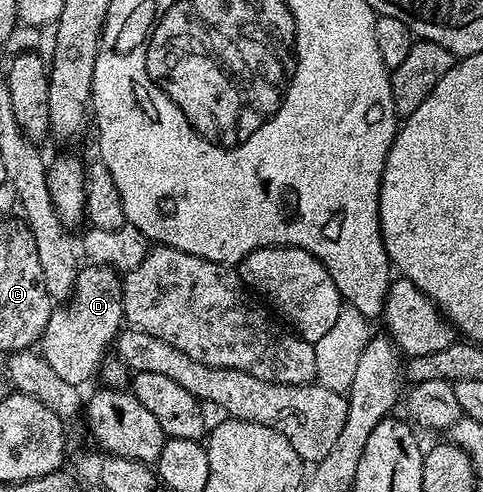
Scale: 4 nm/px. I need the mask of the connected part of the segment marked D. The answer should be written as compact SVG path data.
M84 265L75 287L71 289L69 301L52 309L39 341L40 353L61 380L83 386L102 367L105 352L112 347L124 323L123 314L123 279L120 271L112 266Z

